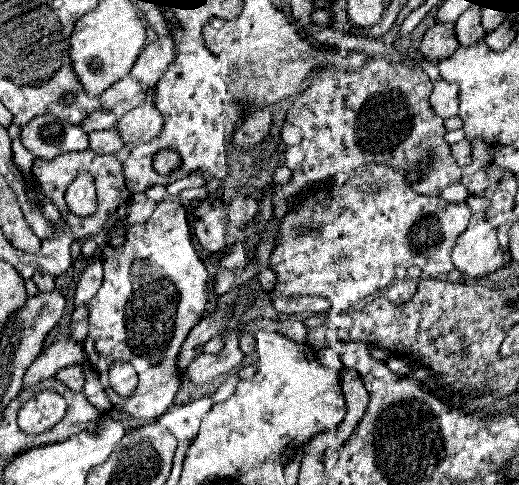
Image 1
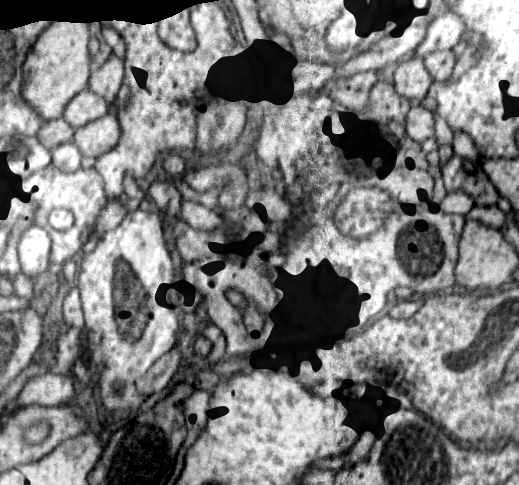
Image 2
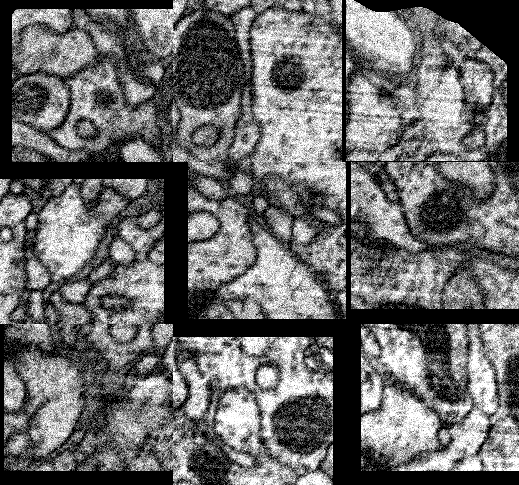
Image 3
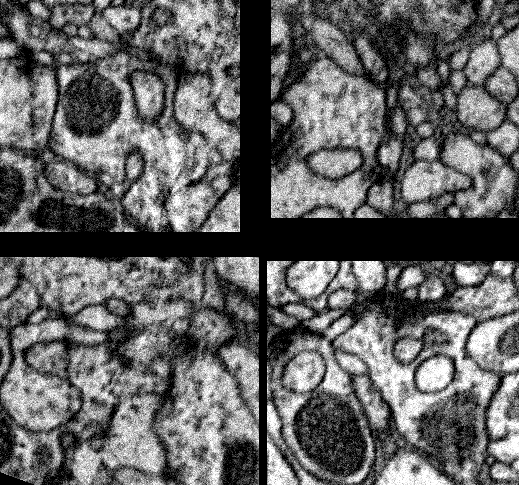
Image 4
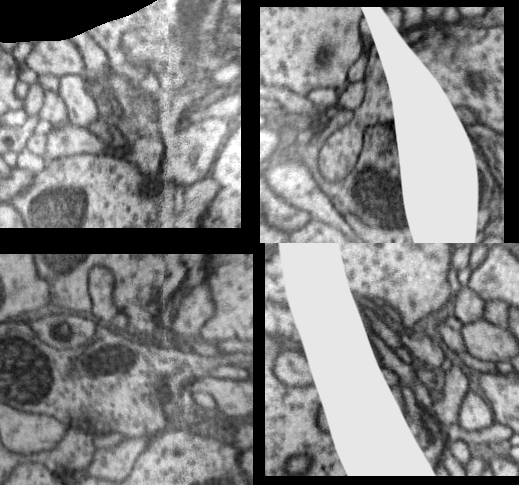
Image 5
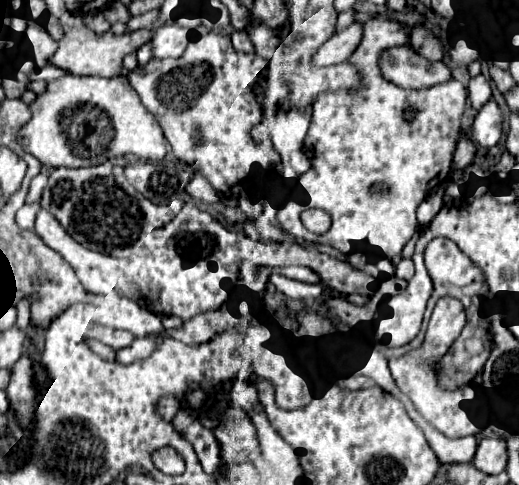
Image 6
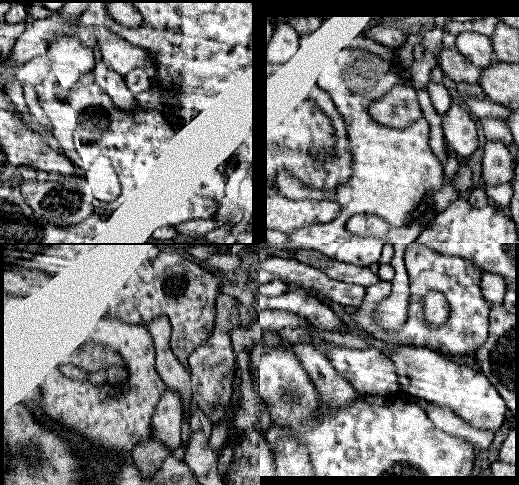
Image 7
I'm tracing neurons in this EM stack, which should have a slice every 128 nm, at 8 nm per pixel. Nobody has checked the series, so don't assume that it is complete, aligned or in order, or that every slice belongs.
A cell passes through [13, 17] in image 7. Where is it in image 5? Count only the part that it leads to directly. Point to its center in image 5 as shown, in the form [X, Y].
[13, 139]

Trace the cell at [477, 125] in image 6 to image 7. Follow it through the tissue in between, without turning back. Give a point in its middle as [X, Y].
[459, 130]

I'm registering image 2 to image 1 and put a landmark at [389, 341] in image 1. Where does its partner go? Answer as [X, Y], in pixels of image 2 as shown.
[385, 364]

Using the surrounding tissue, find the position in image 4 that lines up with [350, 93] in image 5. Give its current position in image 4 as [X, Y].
[326, 321]

